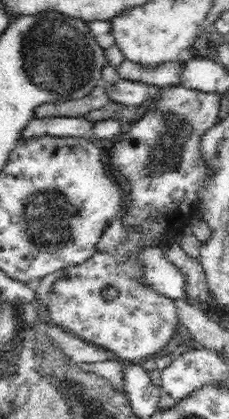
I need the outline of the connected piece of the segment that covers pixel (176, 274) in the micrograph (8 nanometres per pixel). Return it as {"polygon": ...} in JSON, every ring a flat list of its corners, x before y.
{"polygon":[[150,248,142,254,144,258,144,280,152,288,168,298,184,300,186,294,186,276,184,272,166,256,164,248]]}

